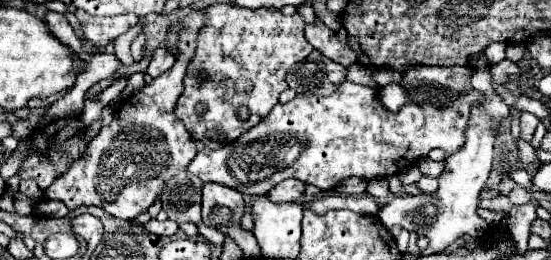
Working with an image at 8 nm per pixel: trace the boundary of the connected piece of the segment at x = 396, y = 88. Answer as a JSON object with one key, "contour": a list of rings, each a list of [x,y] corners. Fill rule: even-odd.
{"contour":[[[389,83],[381,89],[381,101],[386,109],[397,111],[407,102],[407,91],[397,83]]]}

